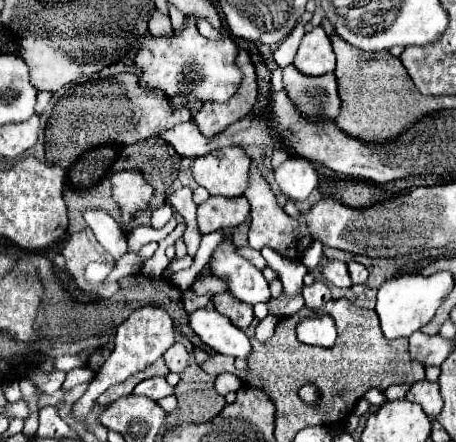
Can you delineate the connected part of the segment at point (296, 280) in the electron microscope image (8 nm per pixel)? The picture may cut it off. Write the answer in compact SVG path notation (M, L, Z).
M262 248L262 256L266 258L268 266L280 274L280 280L284 284L284 294L300 294L302 292L302 278L308 272L302 262L290 262L288 258L282 258L272 248Z

